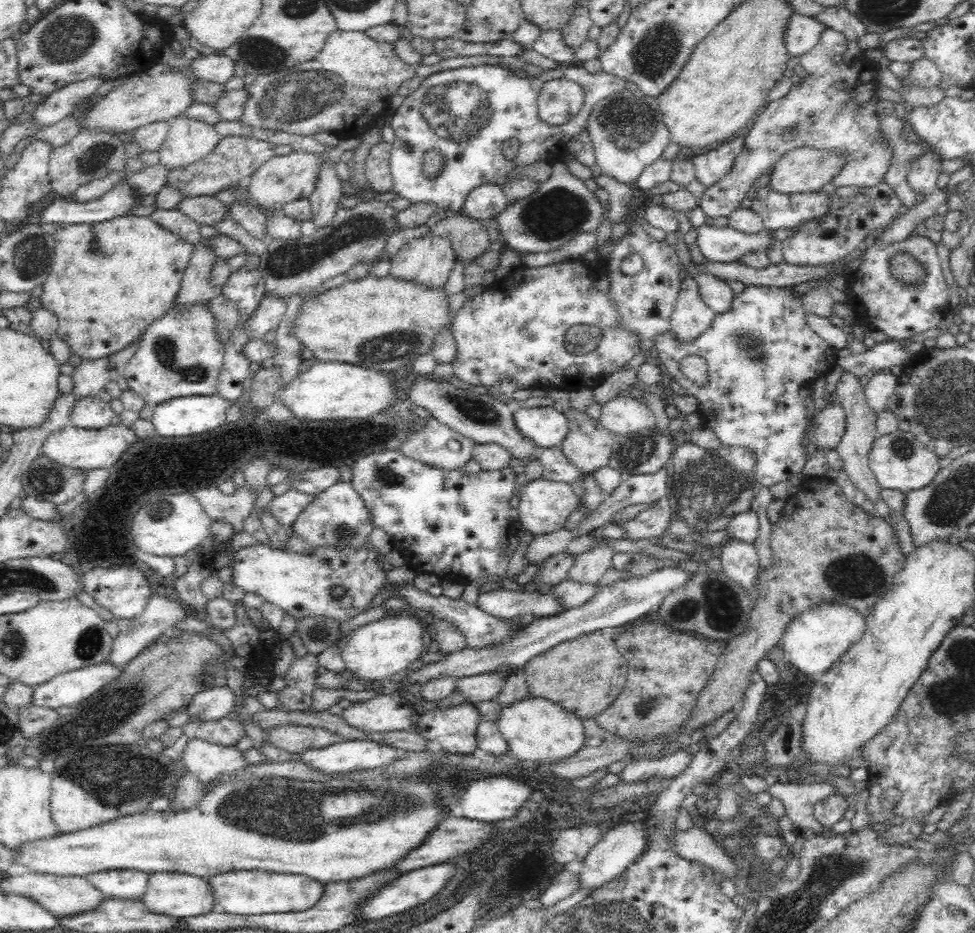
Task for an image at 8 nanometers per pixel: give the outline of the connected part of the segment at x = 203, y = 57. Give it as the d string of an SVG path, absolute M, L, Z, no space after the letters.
M203 50L189 68L198 79L224 84L234 75L234 62L226 53Z

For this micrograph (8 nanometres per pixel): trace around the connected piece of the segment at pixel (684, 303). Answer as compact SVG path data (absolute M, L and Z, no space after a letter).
M687 277L681 282L671 314L671 333L681 342L692 342L708 330L716 314L701 299L696 280Z

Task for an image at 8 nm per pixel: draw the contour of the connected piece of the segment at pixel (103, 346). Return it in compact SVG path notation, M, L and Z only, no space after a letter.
M120 216L120 218L112 218L108 222L98 222L92 224L64 224L61 229L57 228L53 234L55 245L55 257L51 263L50 274L46 278L46 282L42 284L44 292L40 294L42 306L46 310L51 310L58 321L57 335L70 347L71 354L77 354L83 360L92 360L96 358L104 358L109 354L114 354L123 348L126 348L134 339L142 336L147 326L154 320L159 319L166 314L168 310L172 310L171 306L175 303L175 298L180 292L180 284L184 278L184 269L190 262L195 245L182 240L176 234L172 234L156 222L150 219L150 216Z

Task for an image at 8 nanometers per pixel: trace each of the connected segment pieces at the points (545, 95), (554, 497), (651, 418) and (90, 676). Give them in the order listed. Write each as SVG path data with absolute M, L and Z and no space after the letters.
M567 78L549 80L538 94L538 117L549 125L564 124L582 108L584 99L580 84Z
M535 479L521 490L517 506L521 528L533 536L548 534L563 527L568 515L582 501L566 482Z
M617 395L601 406L599 422L615 435L632 434L655 427L656 418L647 404L637 398Z
M104 662L57 674L55 678L34 688L32 705L54 709L72 708L114 682L122 671L124 667Z

